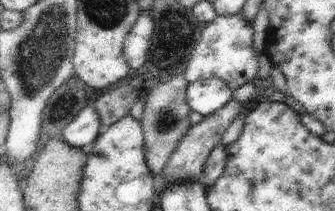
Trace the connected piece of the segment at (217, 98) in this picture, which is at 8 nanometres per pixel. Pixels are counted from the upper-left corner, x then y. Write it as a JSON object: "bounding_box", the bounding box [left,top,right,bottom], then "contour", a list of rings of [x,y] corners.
{"bounding_box":[188,79,235,117],"contour":[[[200,79],[189,84],[188,102],[205,117],[223,109],[234,97],[235,90],[224,79]]]}

